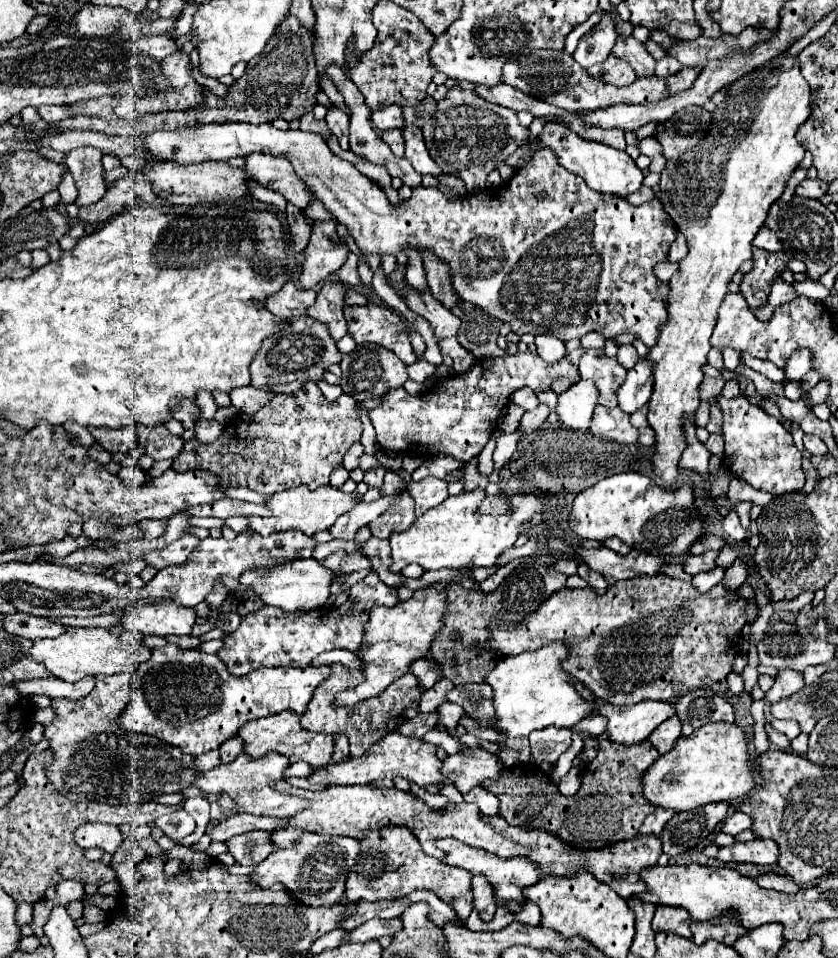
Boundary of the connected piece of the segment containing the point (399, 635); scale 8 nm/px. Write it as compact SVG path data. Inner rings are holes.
M434 587L420 589L412 595L412 599L394 605L394 607L374 607L370 619L364 629L362 653L356 657L362 661L362 675L364 683L356 685L354 689L346 689L334 695L336 705L356 705L370 697L380 695L394 679L408 673L412 661L420 659L424 653L430 651L430 643L440 631L442 617L446 613L446 593L438 593Z

